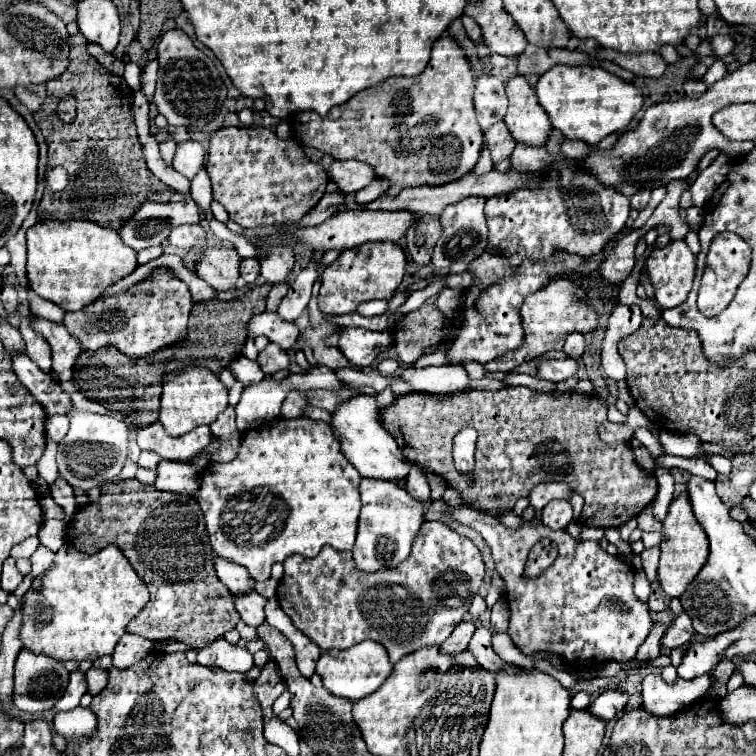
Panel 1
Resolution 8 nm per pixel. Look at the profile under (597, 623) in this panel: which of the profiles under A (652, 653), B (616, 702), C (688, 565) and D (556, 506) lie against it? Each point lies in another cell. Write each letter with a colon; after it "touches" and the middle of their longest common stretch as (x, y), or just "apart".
A: touches (645, 640)
B: apart
C: apart
D: touches (553, 529)

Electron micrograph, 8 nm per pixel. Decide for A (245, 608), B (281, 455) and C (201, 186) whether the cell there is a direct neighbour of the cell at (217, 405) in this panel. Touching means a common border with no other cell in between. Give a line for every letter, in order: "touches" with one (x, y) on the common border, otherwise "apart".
A: apart
B: apart
C: apart

